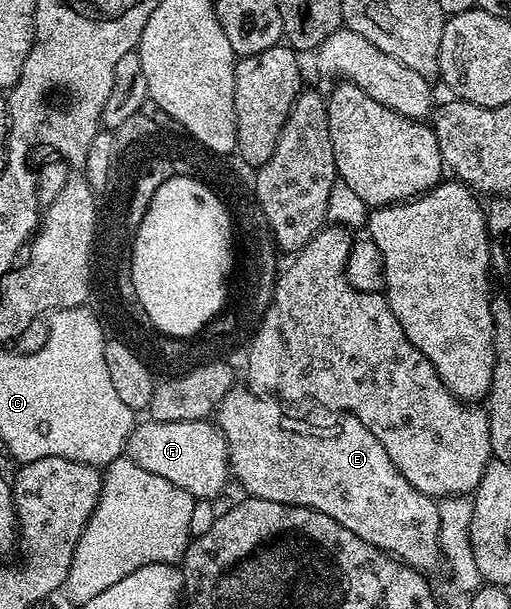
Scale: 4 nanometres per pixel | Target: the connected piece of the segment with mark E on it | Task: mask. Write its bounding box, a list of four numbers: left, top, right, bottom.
[214,386,442,574]

